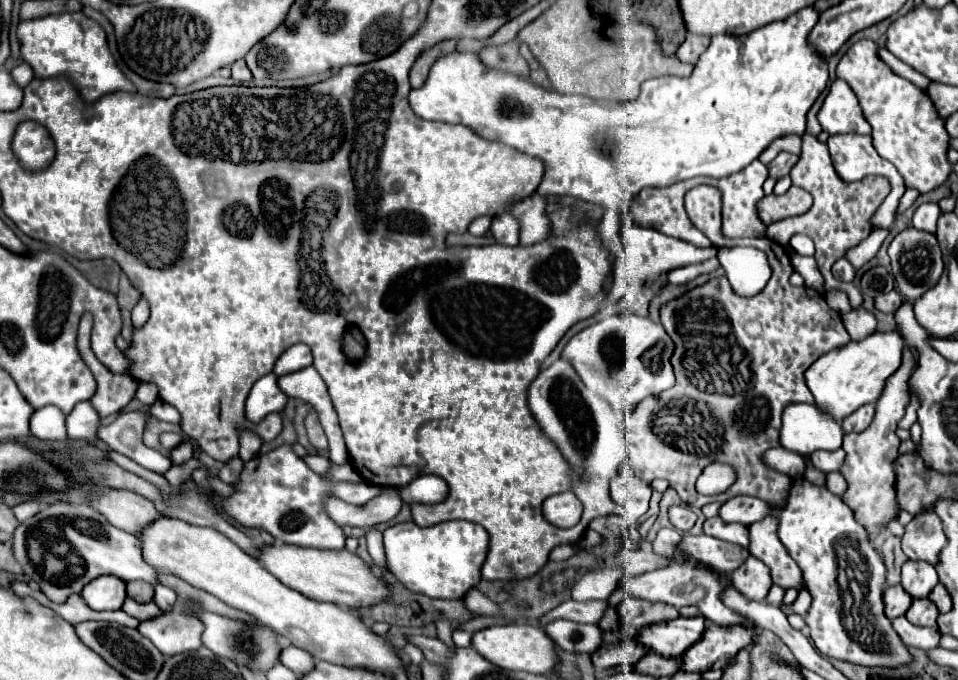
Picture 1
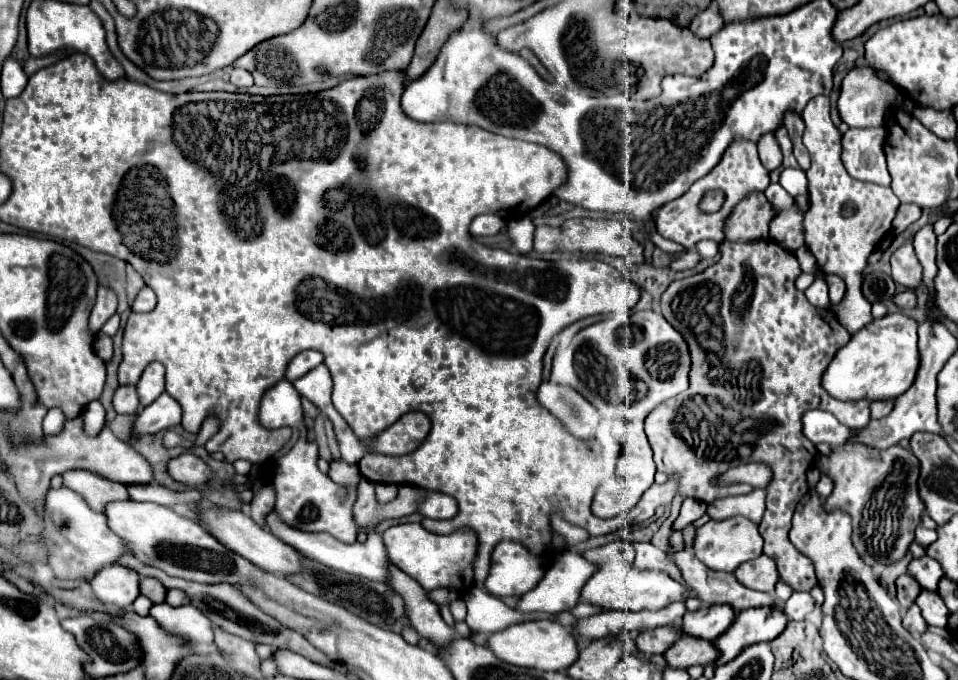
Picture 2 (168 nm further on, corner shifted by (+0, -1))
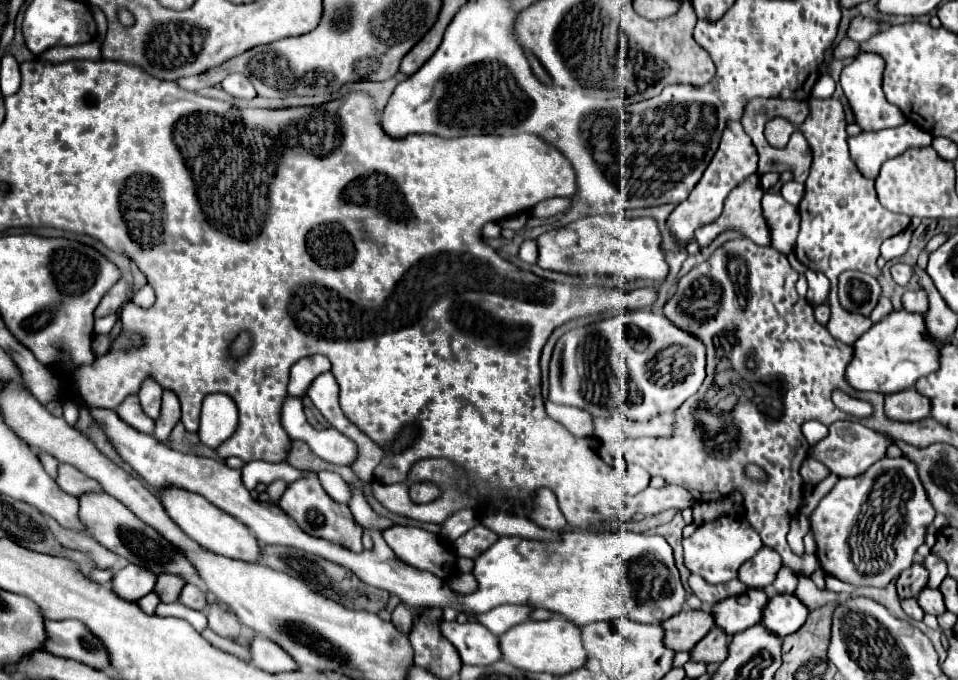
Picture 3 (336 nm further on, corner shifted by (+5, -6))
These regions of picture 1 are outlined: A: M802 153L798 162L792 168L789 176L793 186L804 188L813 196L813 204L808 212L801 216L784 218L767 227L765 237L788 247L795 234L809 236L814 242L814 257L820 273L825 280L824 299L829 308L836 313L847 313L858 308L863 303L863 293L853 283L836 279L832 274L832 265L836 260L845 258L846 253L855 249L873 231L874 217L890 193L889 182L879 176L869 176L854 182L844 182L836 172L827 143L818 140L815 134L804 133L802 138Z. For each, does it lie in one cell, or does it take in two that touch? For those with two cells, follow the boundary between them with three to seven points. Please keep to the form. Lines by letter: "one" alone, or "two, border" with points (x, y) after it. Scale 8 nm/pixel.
A: two, border (825, 292), (835, 288), (841, 289), (847, 295), (852, 309)

